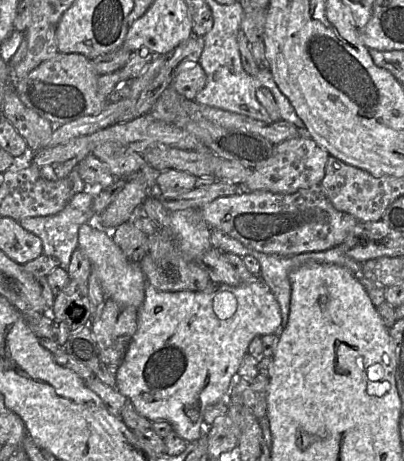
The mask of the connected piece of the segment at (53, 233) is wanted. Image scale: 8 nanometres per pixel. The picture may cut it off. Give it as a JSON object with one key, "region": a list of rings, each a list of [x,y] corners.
{"region":[[[88,192],[75,193],[65,208],[55,215],[29,217],[19,221],[27,231],[38,236],[42,241],[43,254],[55,258],[59,267],[67,271],[71,256],[78,248],[78,231],[82,224],[88,223],[95,216],[92,210],[94,195]]]}

